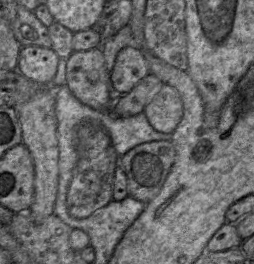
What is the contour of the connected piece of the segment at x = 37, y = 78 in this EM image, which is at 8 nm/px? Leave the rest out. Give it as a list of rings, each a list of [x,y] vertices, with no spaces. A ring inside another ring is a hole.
[[[22,46],[17,70],[26,78],[42,85],[51,85],[56,74],[59,56],[52,48]]]

